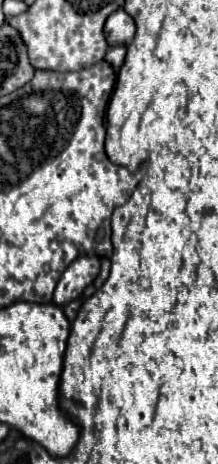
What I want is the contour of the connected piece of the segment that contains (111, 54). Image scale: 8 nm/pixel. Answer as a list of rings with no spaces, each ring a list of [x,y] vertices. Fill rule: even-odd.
[[[114,46],[114,48],[108,50],[108,54],[104,56],[104,60],[106,60],[114,70],[118,70],[118,68],[122,66],[124,56],[126,56],[126,48],[124,48],[124,46]]]

